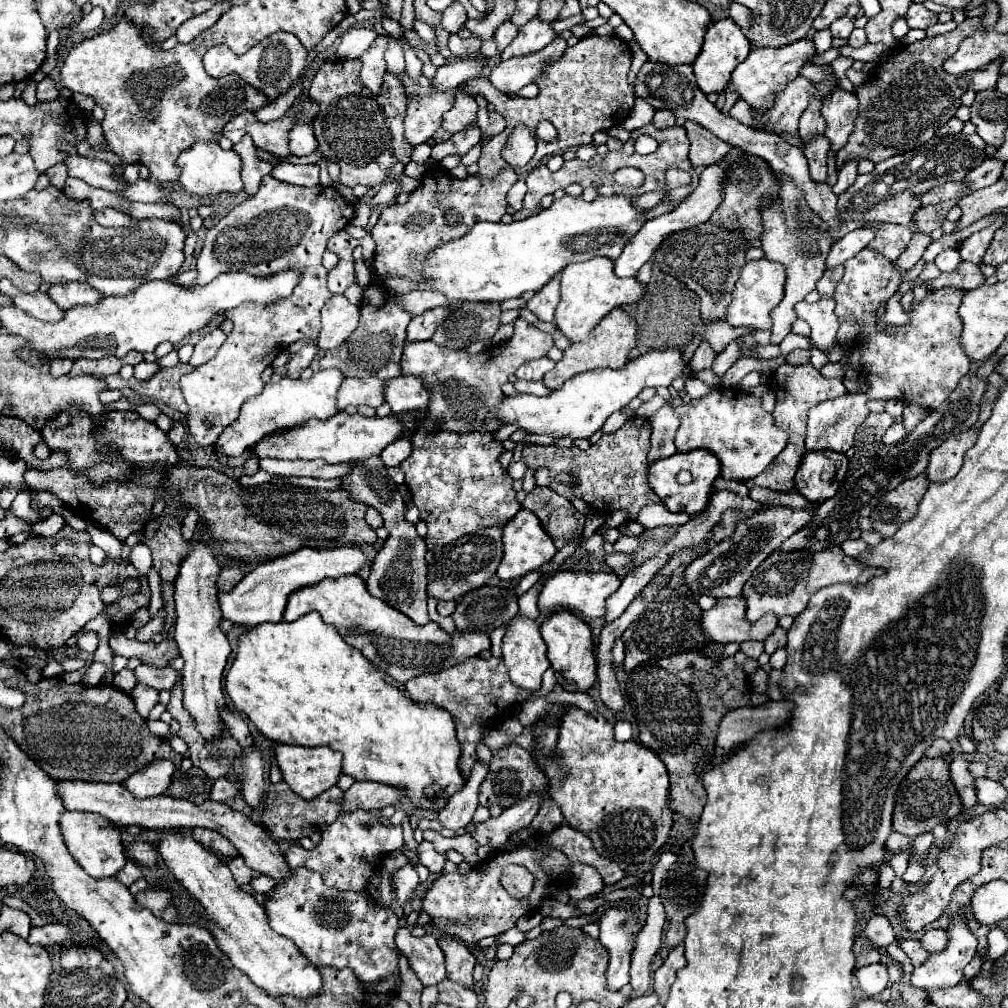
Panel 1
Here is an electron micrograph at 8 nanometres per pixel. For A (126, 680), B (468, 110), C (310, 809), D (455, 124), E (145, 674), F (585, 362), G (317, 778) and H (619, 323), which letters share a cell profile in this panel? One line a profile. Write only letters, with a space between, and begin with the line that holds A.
A
B D
C
E
F H
G

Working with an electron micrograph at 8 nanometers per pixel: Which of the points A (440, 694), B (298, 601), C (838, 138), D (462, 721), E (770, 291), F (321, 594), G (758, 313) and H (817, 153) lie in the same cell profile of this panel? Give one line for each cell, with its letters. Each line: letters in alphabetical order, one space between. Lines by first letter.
A D
B F
C
E G
H

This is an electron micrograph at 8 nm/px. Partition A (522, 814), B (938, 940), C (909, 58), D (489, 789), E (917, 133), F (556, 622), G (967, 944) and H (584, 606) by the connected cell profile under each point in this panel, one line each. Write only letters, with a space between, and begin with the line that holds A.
A
B
C E
D
F
G
H

